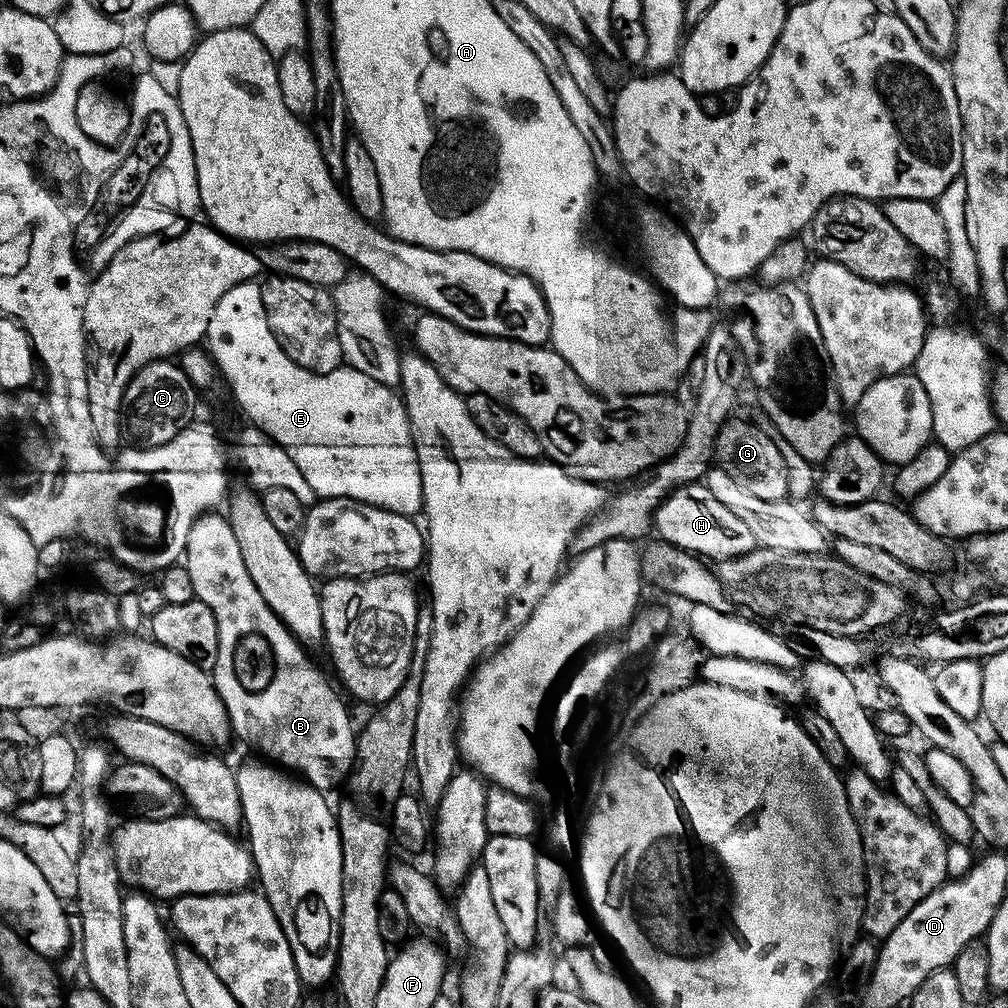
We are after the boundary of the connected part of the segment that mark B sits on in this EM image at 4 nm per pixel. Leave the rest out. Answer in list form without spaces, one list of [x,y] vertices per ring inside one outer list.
[[[216,514],[198,516],[187,525],[182,540],[182,563],[190,574],[195,599],[206,602],[216,619],[218,646],[211,665],[212,672],[210,668],[210,679],[228,711],[231,731],[235,735],[237,732],[258,751],[265,752],[269,761],[279,762],[285,769],[293,768],[294,771],[301,772],[304,775],[301,777],[313,788],[328,790],[331,784],[338,783],[340,779],[341,783],[354,767],[357,733],[354,728],[352,732],[352,720],[348,717],[343,702],[336,697],[335,690],[308,661],[309,653],[266,606],[262,594],[258,594],[246,570],[246,562],[242,558],[238,538],[234,538],[232,525],[223,515],[212,515]]]

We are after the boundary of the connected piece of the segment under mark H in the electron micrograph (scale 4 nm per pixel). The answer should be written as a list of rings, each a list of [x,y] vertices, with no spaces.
[[[707,483],[684,484],[674,489],[658,506],[654,517],[654,532],[667,544],[678,546],[694,556],[723,562],[733,560],[735,556],[744,556],[751,552],[754,541],[746,522],[733,514],[727,506],[722,506],[714,494],[710,494]]]

